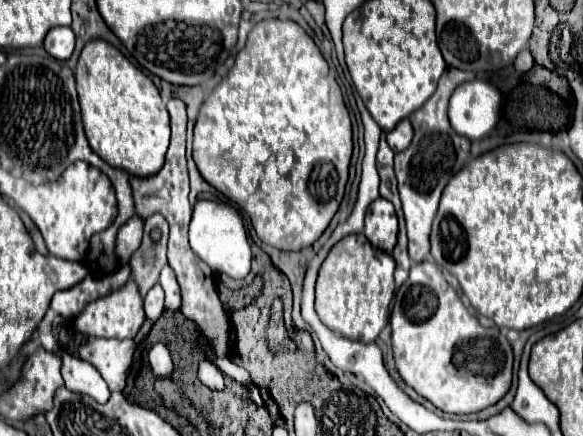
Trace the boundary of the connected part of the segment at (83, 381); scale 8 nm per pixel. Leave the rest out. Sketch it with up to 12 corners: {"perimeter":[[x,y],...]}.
{"perimeter":[[62,355],[68,391],[98,403],[110,389],[96,367],[80,357]]}

